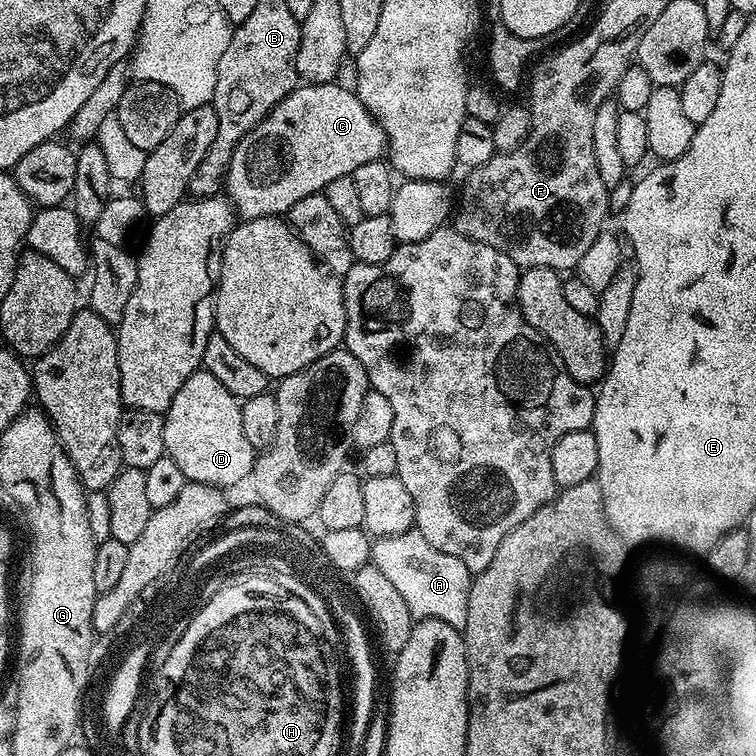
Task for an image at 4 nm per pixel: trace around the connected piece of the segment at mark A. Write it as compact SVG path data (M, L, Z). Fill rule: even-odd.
M414 526L402 534L377 536L372 540L372 558L370 561L398 589L398 594L410 606L410 614L416 620L437 620L446 622L454 628L466 626L468 613L468 595L472 585L473 573L453 558L442 554L426 542L426 538Z

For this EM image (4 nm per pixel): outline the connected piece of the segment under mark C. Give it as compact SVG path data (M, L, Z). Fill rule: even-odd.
M340 82L327 84L301 83L278 106L258 122L234 146L234 154L228 163L228 173L222 181L223 191L232 204L235 215L241 221L262 218L263 216L283 217L306 194L323 192L324 187L334 178L351 176L362 162L374 162L386 152L386 141L382 126L366 110L364 103L351 87L343 88Z

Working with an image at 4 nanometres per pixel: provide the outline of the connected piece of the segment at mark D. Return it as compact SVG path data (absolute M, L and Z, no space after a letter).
M198 370L182 382L163 417L165 453L174 458L185 481L229 490L251 477L254 450L242 434L240 405L241 401L209 372Z

